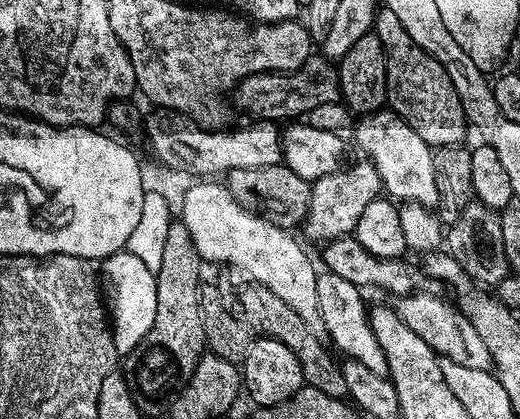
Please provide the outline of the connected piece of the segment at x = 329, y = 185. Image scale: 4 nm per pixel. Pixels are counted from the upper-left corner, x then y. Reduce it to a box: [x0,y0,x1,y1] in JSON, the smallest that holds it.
[303,162,383,242]

